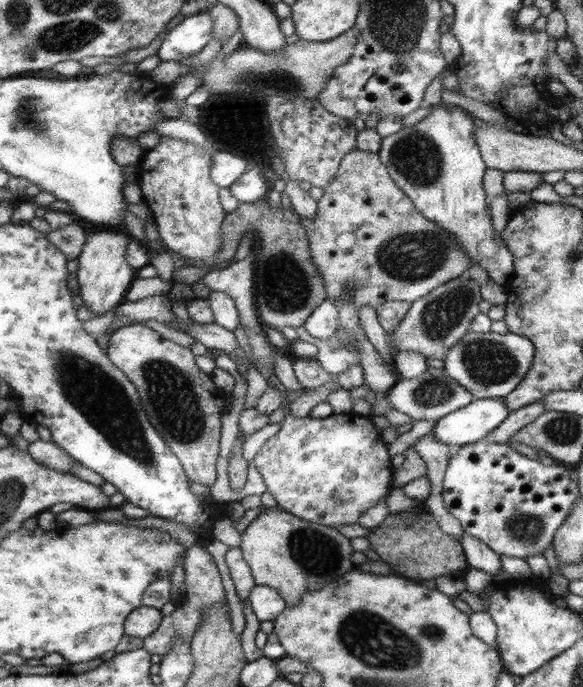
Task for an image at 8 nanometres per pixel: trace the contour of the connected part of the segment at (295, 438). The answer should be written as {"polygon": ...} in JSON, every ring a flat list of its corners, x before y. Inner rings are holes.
{"polygon":[[275,375,267,378,267,385,275,387,282,394,283,401,280,406,285,406,285,416,280,422,277,434,269,437,261,448,255,453,252,463,261,475,267,492,273,496,277,506,295,517,305,520,313,526,336,528,345,524,355,524,357,518,371,506,375,500,385,498,391,490,391,466,385,444,381,442,379,434,371,426,369,420,355,416,355,413,335,414,325,418,293,417,289,407,285,405,285,392,287,389,279,384]]}

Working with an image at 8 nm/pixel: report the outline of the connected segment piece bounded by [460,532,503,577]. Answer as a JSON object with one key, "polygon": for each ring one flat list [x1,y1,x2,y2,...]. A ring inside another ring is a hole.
{"polygon":[[463,532,460,545,463,547,464,558,471,569,479,570,491,577,496,576,502,570,500,556,479,540]]}

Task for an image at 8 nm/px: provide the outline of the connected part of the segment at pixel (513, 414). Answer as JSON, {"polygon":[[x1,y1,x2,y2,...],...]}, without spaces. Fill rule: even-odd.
{"polygon":[[540,401,509,411,505,420,496,429,493,429,489,436,493,438,493,443,507,445,507,438,511,438,520,427,533,422,543,411,545,411,545,408,543,408]]}

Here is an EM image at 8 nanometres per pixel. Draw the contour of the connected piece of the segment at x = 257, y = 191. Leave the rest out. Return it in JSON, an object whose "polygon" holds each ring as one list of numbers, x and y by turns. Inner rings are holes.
{"polygon":[[251,165,227,190,237,202,252,203,264,199,270,189,267,188,261,167]]}

